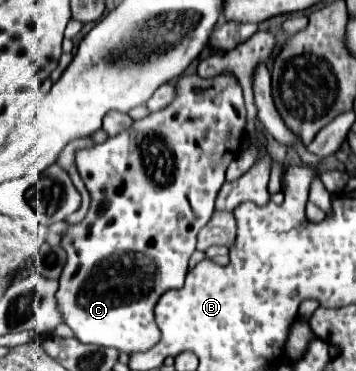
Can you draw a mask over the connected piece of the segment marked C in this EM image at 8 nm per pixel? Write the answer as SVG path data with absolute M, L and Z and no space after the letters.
M222 73L212 79L202 79L198 75L182 75L174 83L174 89L176 89L176 97L168 107L164 107L156 113L150 113L146 119L134 121L134 125L130 129L118 133L112 139L106 139L102 145L96 145L92 151L76 153L76 165L82 175L82 181L86 183L86 189L92 195L92 203L90 203L90 209L88 209L88 215L84 217L84 221L70 225L70 229L62 235L62 249L68 253L68 261L60 275L60 289L56 293L56 301L58 301L58 313L62 313L62 323L68 325L74 331L76 339L82 343L114 347L124 353L146 351L158 343L160 331L154 323L152 309L164 291L180 289L184 285L184 277L188 273L188 259L196 249L198 231L208 223L208 219L214 211L214 201L216 201L218 189L224 183L226 167L238 157L238 153L242 149L242 137L246 135L246 107L244 107L242 87L234 75Z

